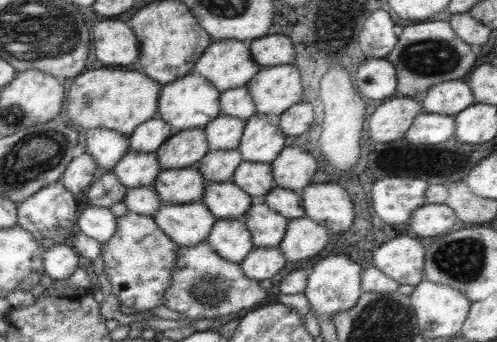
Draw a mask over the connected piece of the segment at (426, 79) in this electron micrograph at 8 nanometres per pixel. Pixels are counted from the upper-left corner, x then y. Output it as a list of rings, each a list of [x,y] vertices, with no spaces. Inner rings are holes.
[[[436,20],[406,26],[387,60],[396,68],[398,96],[414,96],[439,82],[467,79],[477,58],[478,50],[458,38],[448,22]]]

